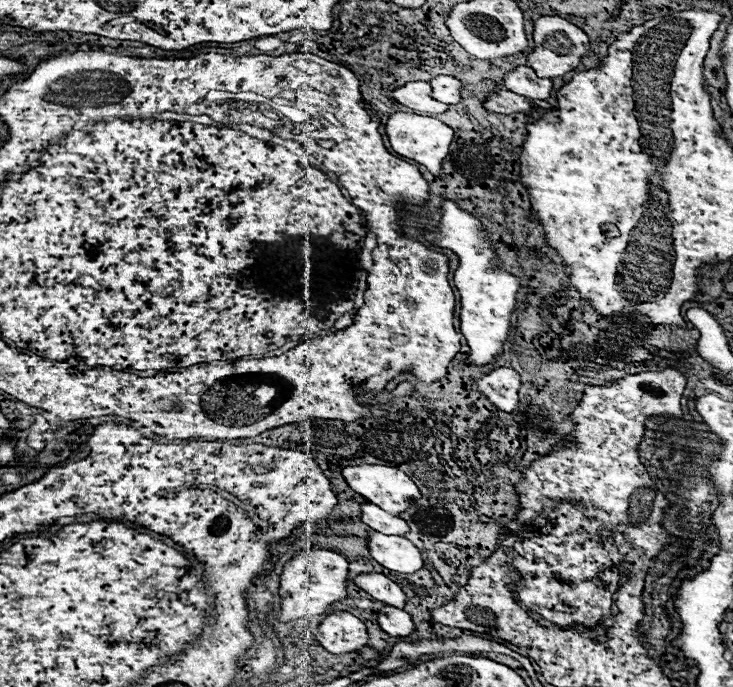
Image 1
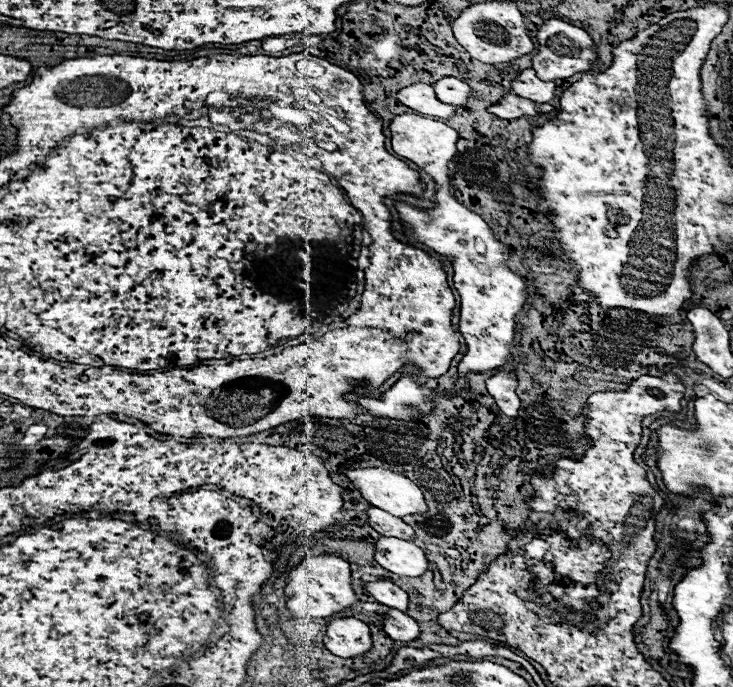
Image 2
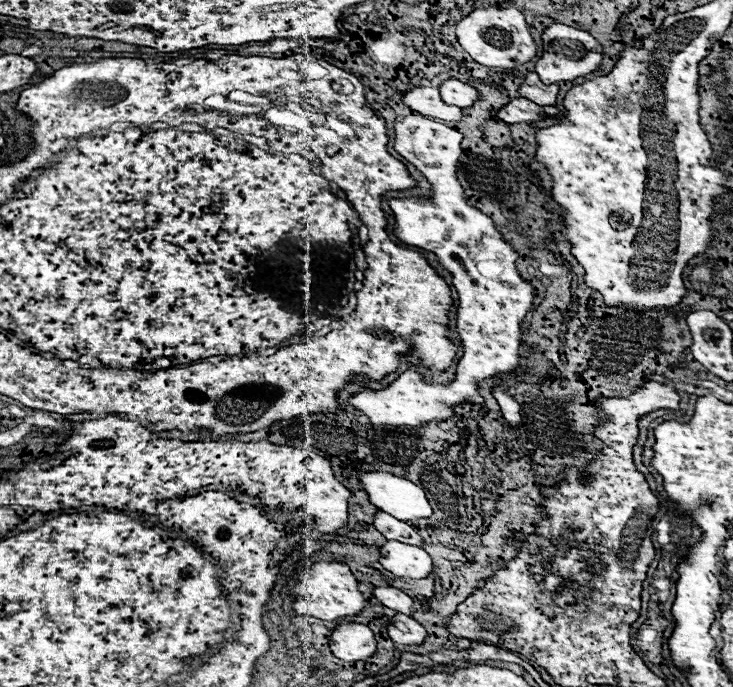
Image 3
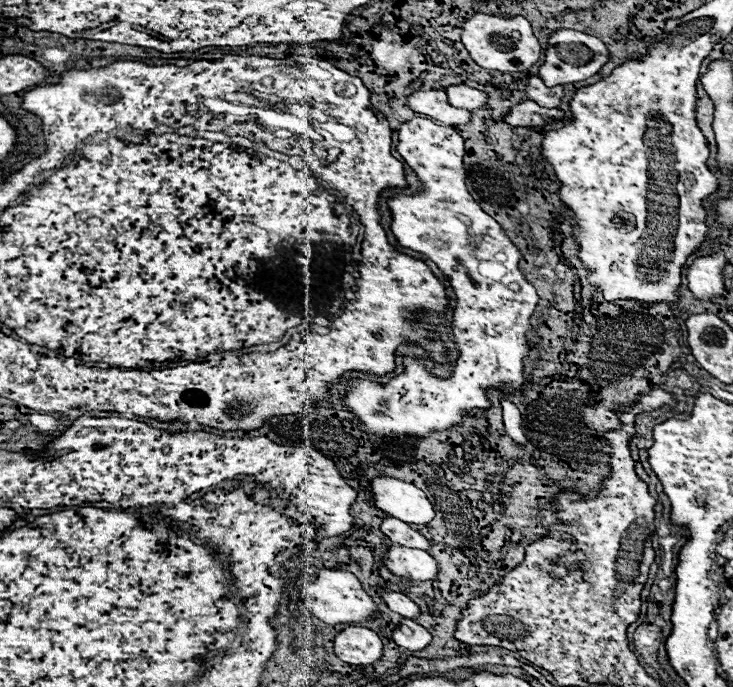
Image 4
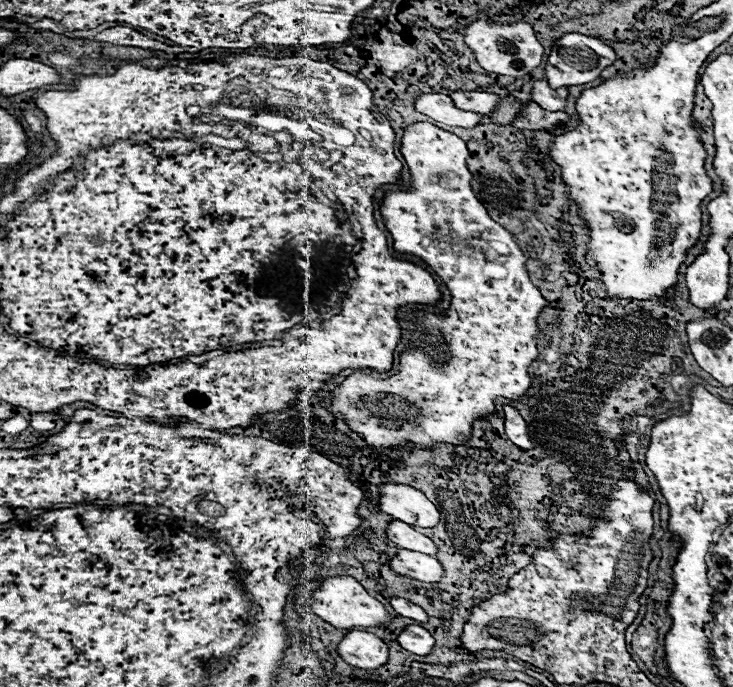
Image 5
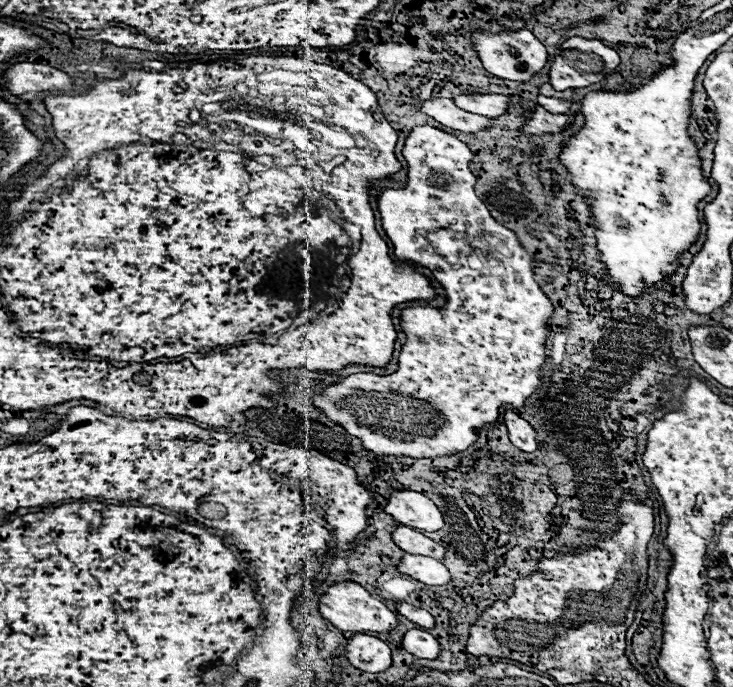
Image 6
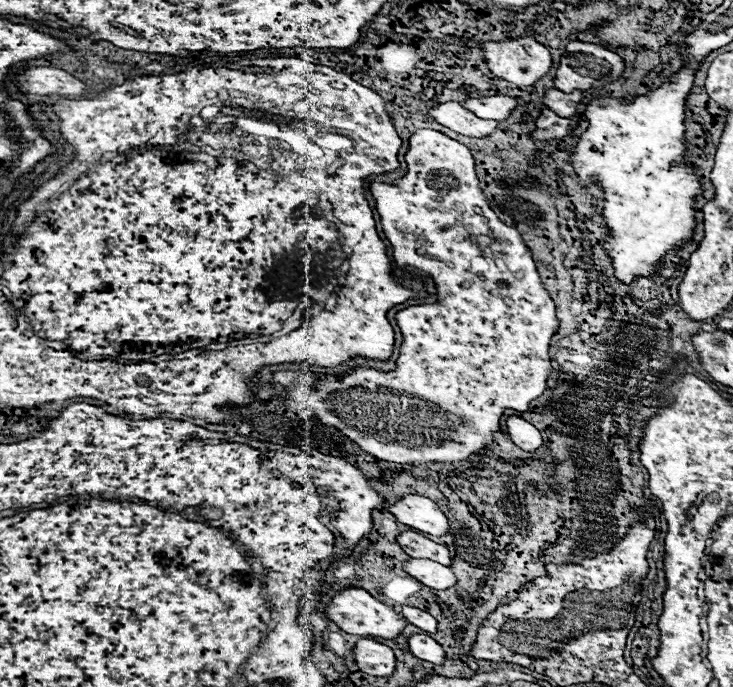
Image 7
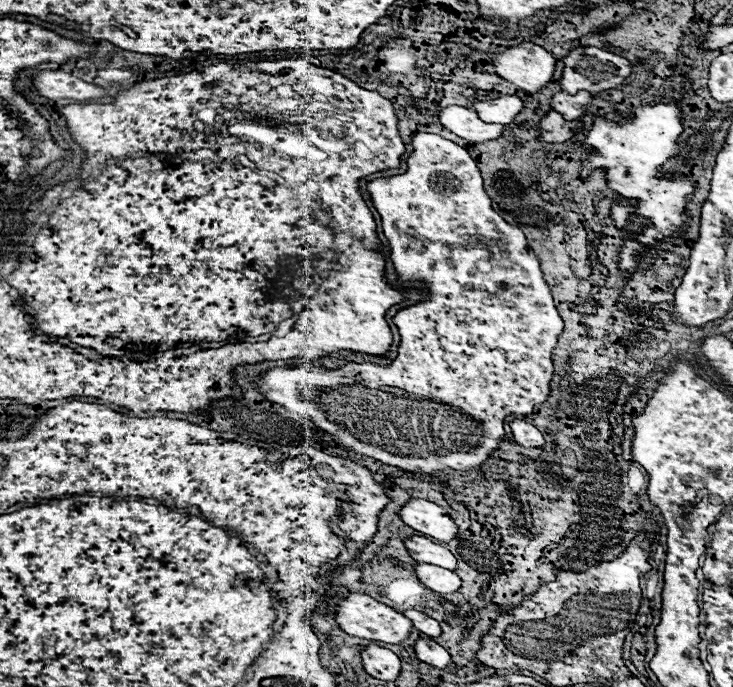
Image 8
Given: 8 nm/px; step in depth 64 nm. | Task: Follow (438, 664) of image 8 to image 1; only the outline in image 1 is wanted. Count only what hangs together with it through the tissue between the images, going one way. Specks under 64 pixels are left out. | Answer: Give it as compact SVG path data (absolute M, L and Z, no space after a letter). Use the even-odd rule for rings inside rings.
M382 606L378 610L378 624L382 626L384 632L388 632L390 636L396 636L396 638L410 636L414 632L414 622L412 622L410 614L400 608L394 608L394 606Z

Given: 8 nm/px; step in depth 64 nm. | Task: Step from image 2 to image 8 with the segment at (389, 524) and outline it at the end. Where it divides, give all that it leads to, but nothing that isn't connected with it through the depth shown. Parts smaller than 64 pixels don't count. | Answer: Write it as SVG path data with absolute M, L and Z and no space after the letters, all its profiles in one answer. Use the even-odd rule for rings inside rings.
M410 536L404 540L404 546L408 550L408 554L416 560L416 562L428 562L428 564L438 564L442 568L448 570L456 570L456 558L450 550L446 550L444 546L424 538L424 536Z

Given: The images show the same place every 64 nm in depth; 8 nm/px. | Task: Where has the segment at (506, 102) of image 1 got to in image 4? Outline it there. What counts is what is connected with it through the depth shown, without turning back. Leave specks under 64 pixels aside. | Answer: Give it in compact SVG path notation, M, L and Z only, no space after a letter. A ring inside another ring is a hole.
M522 100L520 104L512 106L510 112L504 116L504 122L510 124L510 126L542 126L550 120L558 120L558 118L564 118L564 112L562 110L548 110L548 108L542 108L538 106L536 102L532 100Z

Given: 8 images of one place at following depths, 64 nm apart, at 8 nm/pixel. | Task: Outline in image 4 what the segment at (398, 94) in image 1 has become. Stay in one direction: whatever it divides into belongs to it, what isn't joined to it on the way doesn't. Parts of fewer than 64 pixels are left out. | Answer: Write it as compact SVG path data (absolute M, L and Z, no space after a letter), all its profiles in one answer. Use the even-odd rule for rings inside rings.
M418 90L412 96L408 96L408 106L418 114L444 122L446 126L470 122L470 112L450 106L444 90Z

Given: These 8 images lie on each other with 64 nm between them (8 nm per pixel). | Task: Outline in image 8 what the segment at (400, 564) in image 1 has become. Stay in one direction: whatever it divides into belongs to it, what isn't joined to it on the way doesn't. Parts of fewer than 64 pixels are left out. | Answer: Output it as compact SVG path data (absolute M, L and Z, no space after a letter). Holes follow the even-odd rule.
M418 562L418 564L414 564L414 572L416 572L418 580L424 586L428 586L430 590L434 590L438 594L456 592L460 588L460 584L462 584L456 572L446 570L446 568L440 568L440 566L434 566L434 564Z

